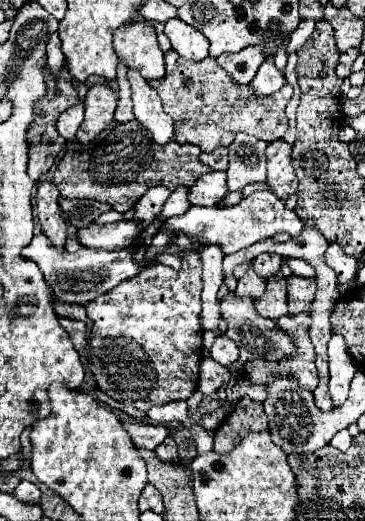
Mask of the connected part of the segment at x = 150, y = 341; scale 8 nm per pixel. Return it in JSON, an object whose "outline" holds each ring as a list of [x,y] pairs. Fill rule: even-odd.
{"outline":[[[197,250],[183,252],[181,270],[159,262],[91,300],[85,310],[93,320],[89,368],[97,386],[141,412],[173,400],[187,400],[197,388],[201,356],[201,262]]]}

